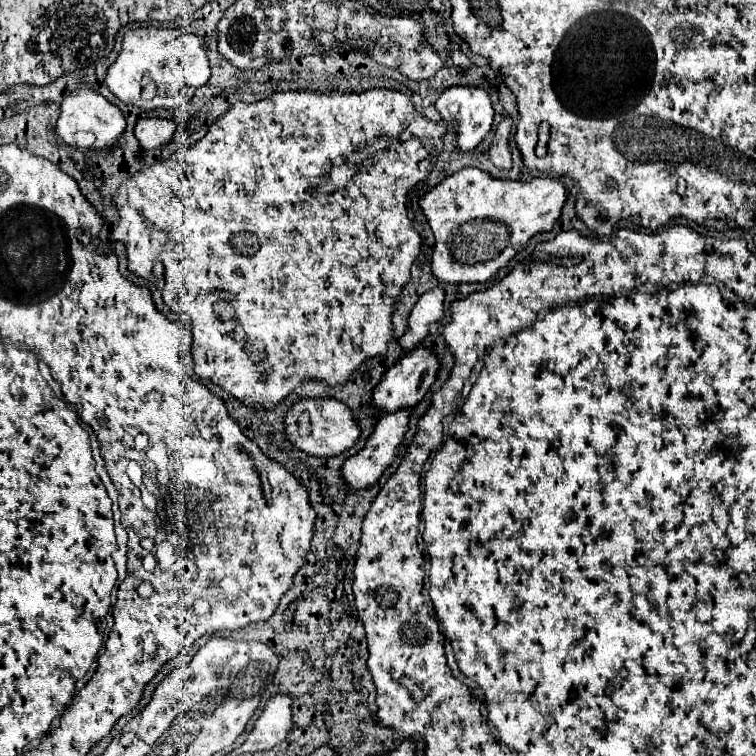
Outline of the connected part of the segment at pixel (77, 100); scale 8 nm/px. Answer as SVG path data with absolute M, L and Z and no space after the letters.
M78 89L74 93L70 93L62 103L60 103L60 119L56 125L56 133L68 143L74 145L74 133L76 131L92 131L96 135L96 143L94 149L108 149L114 147L118 135L122 135L126 129L126 119L122 115L122 111L112 105L110 101L106 101L100 93L94 93L92 89Z

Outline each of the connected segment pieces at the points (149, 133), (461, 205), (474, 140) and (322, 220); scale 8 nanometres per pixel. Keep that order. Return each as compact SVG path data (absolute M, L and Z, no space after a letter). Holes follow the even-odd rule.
M150 117L150 119L138 119L134 127L134 135L144 149L156 149L172 141L174 129L176 129L174 121Z
M466 167L440 185L430 189L420 197L420 207L428 217L428 223L436 235L436 247L432 255L432 273L444 283L484 283L498 269L506 267L508 261L528 245L528 241L538 235L552 231L562 215L562 207L568 199L568 189L560 179L532 177L530 181L494 179L486 171L476 167Z
M450 87L436 101L444 121L458 125L458 149L472 151L488 135L494 109L488 93L482 87Z
M368 89L364 93L318 93L318 91L274 91L270 97L266 97L264 101L258 101L258 103L234 103L230 105L228 111L224 111L208 129L206 137L200 139L196 145L192 147L186 147L186 149L180 149L176 151L172 157L156 163L145 170L136 172L129 178L123 181L118 189L118 195L114 197L114 205L118 209L118 215L120 215L120 221L116 225L116 229L112 231L112 239L114 241L122 241L126 245L126 253L128 253L128 269L154 283L160 291L162 291L162 299L164 303L182 319L188 319L190 325L192 325L192 357L194 357L194 373L200 377L200 379L210 379L214 385L220 385L224 391L228 391L232 397L236 397L238 401L242 401L244 405L252 407L252 409L274 409L280 401L284 401L302 381L324 381L326 385L330 387L336 387L336 385L342 385L350 379L350 375L368 359L368 357L378 357L378 355L384 355L386 353L386 347L390 343L390 339L394 337L394 323L392 323L392 309L394 305L398 305L402 301L402 289L404 285L410 281L410 267L412 263L416 261L416 257L420 255L420 249L422 249L422 235L414 229L414 225L410 223L408 219L408 211L406 211L406 201L408 201L408 191L418 185L420 181L424 181L424 173L418 169L418 163L422 159L426 159L432 151L432 139L440 139L440 135L446 133L446 127L444 125L438 125L430 119L426 119L424 115L420 115L412 101L408 101L406 95L398 93L398 91L392 91L392 89ZM332 167L354 167L354 175L350 177L348 183L344 183L342 187L334 187L332 181L330 181L330 175L328 175L328 169Z

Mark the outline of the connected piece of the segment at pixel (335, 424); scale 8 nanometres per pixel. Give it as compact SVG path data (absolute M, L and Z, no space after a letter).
M302 399L288 411L284 423L288 439L292 439L292 443L296 443L296 447L300 447L304 453L316 457L340 455L354 447L360 437L360 427L358 421L352 417L352 411L336 399Z

